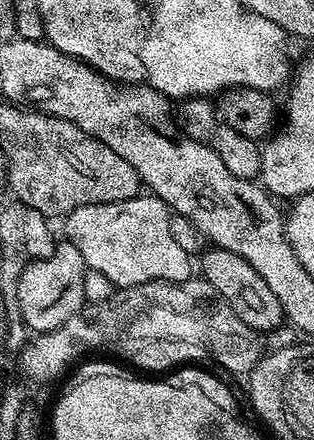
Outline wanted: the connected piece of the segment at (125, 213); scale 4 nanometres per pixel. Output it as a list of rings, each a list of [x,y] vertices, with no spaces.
[[[140,194],[132,200],[109,202],[108,204],[86,204],[77,210],[67,213],[62,221],[67,231],[66,239],[77,250],[81,250],[81,258],[85,258],[88,268],[97,270],[115,284],[116,289],[132,288],[138,284],[148,284],[154,280],[168,280],[170,284],[180,284],[182,280],[192,279],[192,257],[173,238],[169,230],[172,211],[167,203],[150,194]]]

